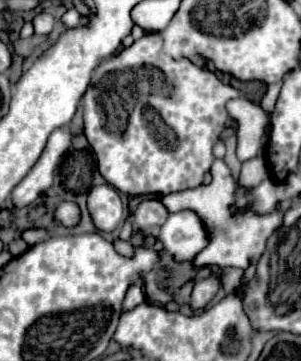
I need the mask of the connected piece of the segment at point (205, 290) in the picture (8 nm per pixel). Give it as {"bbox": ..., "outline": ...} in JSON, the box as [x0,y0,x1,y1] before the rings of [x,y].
{"bbox":[190,275,220,311],"outline":[[[212,275],[212,277],[204,279],[204,281],[194,283],[194,289],[192,289],[192,295],[190,295],[190,307],[192,307],[194,311],[204,309],[206,303],[216,295],[218,287],[220,287],[218,275]]]}

